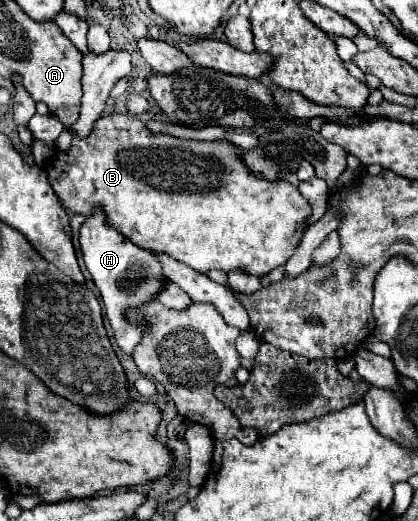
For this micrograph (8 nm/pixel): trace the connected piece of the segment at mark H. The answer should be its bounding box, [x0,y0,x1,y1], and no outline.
[79,210,169,354]

